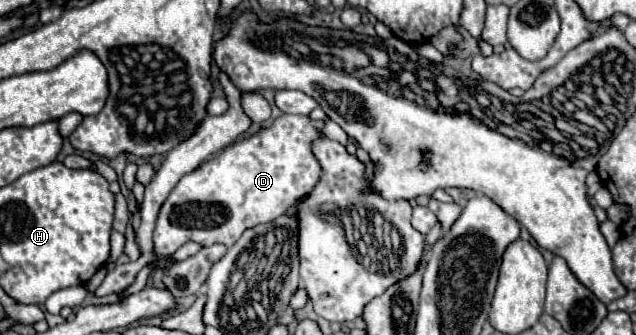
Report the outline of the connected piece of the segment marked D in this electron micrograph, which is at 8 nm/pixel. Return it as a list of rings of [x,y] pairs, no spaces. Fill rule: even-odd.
[[[281,115],[273,121],[271,127],[261,129],[251,139],[237,141],[235,145],[225,147],[209,161],[201,163],[195,171],[183,175],[159,211],[153,231],[155,255],[169,257],[187,241],[197,241],[203,247],[215,243],[231,247],[245,229],[257,227],[259,223],[271,223],[271,219],[293,211],[295,203],[303,199],[319,181],[319,163],[311,155],[311,141],[319,137],[321,127],[323,121],[311,121],[307,115]]]

